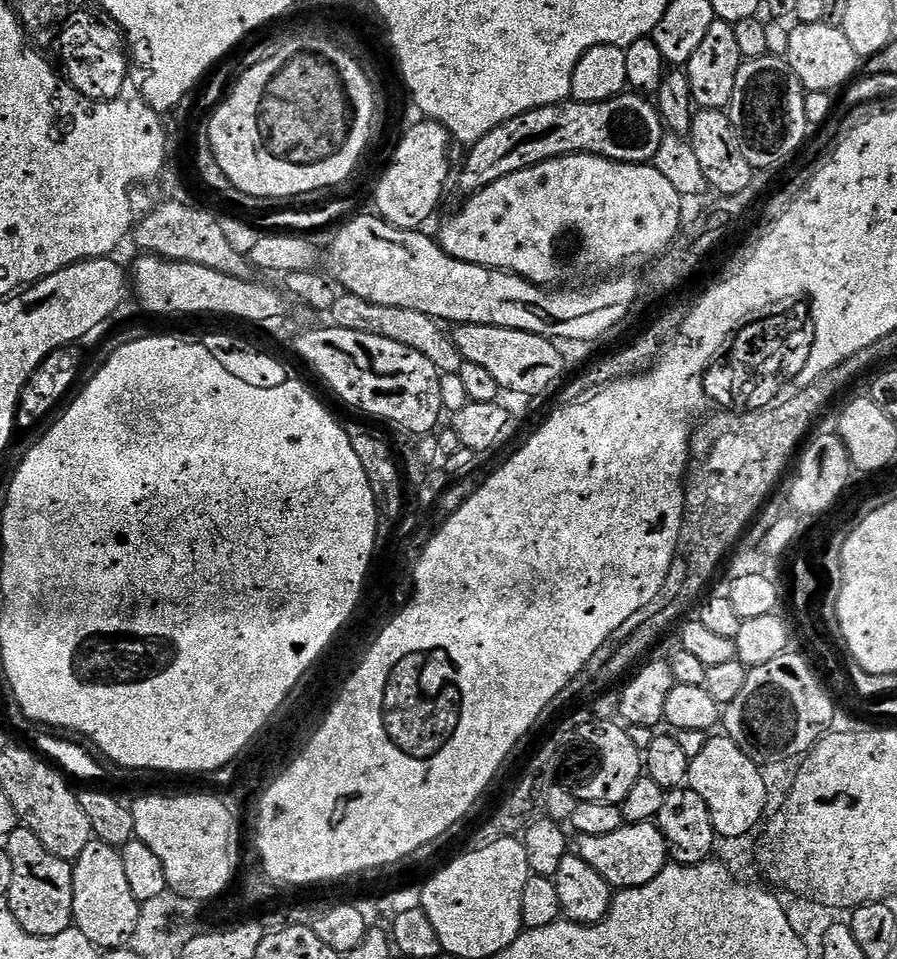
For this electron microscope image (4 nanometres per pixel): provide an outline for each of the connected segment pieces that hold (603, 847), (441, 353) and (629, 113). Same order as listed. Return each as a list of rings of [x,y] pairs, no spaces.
[[[652,822],[625,824],[614,830],[614,834],[579,837],[575,841],[574,852],[594,866],[594,870],[598,870],[598,874],[602,874],[602,878],[606,878],[606,882],[616,890],[646,886],[646,882],[658,878],[658,874],[670,863],[666,838]]]
[[[344,292],[337,295],[330,313],[331,323],[337,328],[358,330],[358,334],[374,334],[378,338],[390,338],[390,342],[402,342],[402,346],[410,346],[410,350],[418,350],[441,373],[459,372],[465,360],[456,349],[456,343],[446,331],[445,325],[426,314],[418,314],[418,310],[402,310],[402,306],[378,306],[374,302],[366,302],[366,298],[358,298],[354,294]]]
[[[621,94],[593,104],[578,104],[565,102],[563,104],[551,104],[545,108],[535,108],[518,118],[510,118],[499,124],[490,134],[486,134],[477,144],[467,149],[468,157],[460,168],[460,173],[455,173],[454,188],[463,194],[481,192],[486,186],[498,182],[515,172],[521,172],[527,168],[533,168],[535,164],[541,164],[547,160],[553,160],[559,156],[572,156],[576,152],[589,152],[592,156],[601,156],[617,160],[623,164],[647,164],[652,162],[658,154],[659,146],[666,133],[664,121],[660,119],[660,113],[656,111],[655,103],[651,99],[640,94]]]

